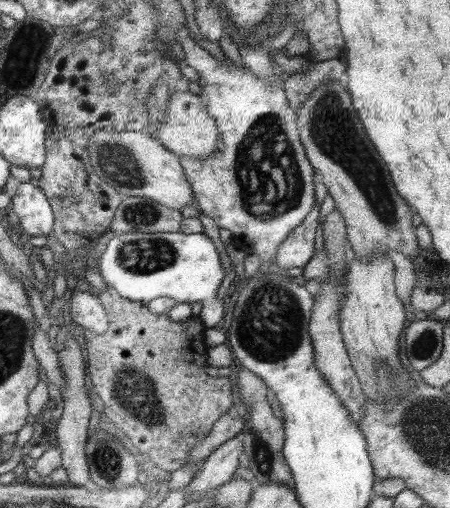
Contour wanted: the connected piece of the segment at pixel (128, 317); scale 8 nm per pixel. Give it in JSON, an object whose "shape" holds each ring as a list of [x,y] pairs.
{"shape":[[[105,284],[105,288],[101,291],[95,292],[98,300],[103,306],[104,311],[108,317],[108,328],[101,334],[93,334],[91,330],[83,330],[83,341],[85,343],[85,350],[87,350],[87,369],[89,382],[94,388],[96,396],[100,399],[102,420],[110,427],[117,427],[121,430],[127,438],[129,438],[132,445],[140,452],[140,456],[151,458],[151,462],[163,471],[170,473],[172,470],[177,470],[185,464],[185,459],[189,455],[189,451],[199,443],[199,441],[209,434],[212,430],[213,423],[231,408],[231,384],[227,377],[211,378],[205,374],[205,346],[203,346],[203,326],[198,317],[190,317],[185,322],[173,322],[165,314],[155,314],[147,308],[147,304],[142,304],[139,301],[127,300],[121,297],[117,291]]]}

